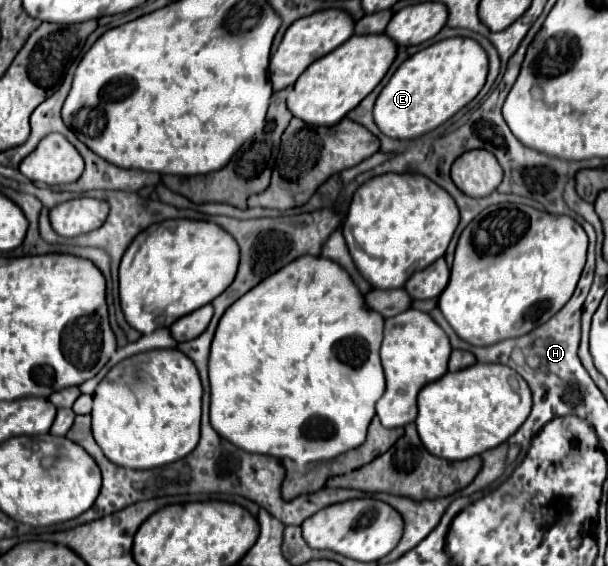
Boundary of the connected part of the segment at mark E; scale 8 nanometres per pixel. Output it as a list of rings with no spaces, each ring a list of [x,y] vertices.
[[[446,38],[410,56],[382,88],[374,104],[374,122],[394,140],[414,140],[452,118],[484,86],[488,56],[472,38]]]

